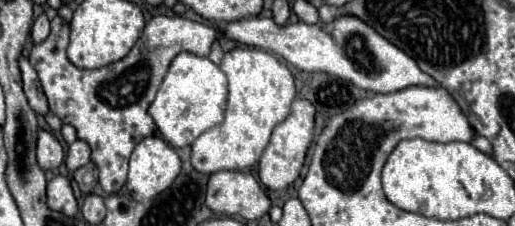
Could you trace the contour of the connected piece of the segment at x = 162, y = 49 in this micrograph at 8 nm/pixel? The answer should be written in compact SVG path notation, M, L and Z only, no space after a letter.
M55 16L51 20L51 34L47 36L47 40L33 46L33 50L29 54L29 62L33 64L33 68L39 74L43 92L49 100L49 110L55 116L59 116L61 122L71 124L77 130L77 138L89 144L91 156L95 156L95 166L99 168L99 184L103 186L103 190L107 194L115 194L123 188L123 184L127 182L129 154L143 138L155 134L155 130L157 130L153 118L147 114L147 108L155 98L157 86L161 86L161 82L165 78L165 70L169 68L169 62L181 50L193 52L197 56L207 56L213 40L215 40L215 28L211 28L207 24L199 24L199 22L181 18L181 16L155 16L147 22L143 36L137 40L133 50L125 58L121 58L119 62L113 62L109 66L97 68L97 70L81 70L75 64L71 64L65 54L67 44L69 44L69 24L61 16Z

